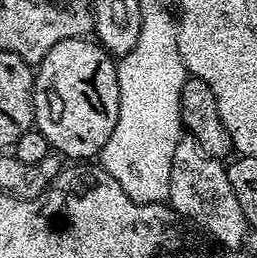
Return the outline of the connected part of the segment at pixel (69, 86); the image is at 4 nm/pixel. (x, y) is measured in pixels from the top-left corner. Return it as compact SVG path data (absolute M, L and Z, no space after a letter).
M86 38L60 40L60 44L56 44L56 48L52 48L52 52L45 54L42 61L37 63L34 76L34 126L48 140L51 151L57 152L63 159L86 160L82 158L101 155L108 136L112 136L112 128L116 128L119 108L118 67L115 59L97 41Z

